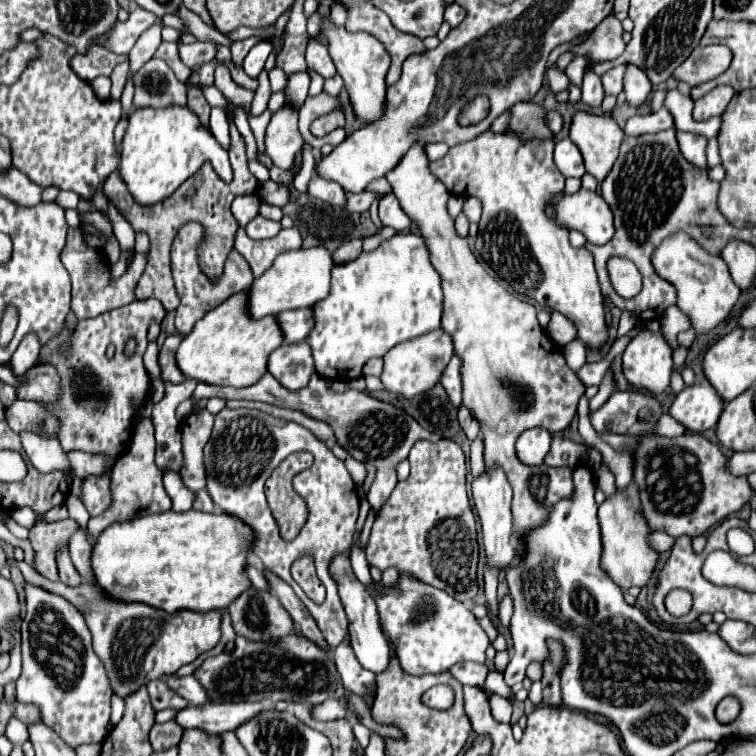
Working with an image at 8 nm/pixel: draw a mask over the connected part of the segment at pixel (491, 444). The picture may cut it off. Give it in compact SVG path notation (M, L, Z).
M415 142L405 152L401 162L387 172L387 182L393 188L403 212L417 226L429 248L429 260L441 276L443 286L443 318L441 328L451 334L455 356L461 360L463 404L481 424L485 442L485 464L503 466L513 486L513 534L521 536L527 530L547 520L549 508L573 492L573 470L551 466L525 466L515 454L515 440L527 428L545 428L559 432L569 426L577 412L577 402L585 386L565 364L559 348L549 340L547 332L537 322L533 304L519 300L497 284L477 262L465 238L455 232L453 218L447 212L451 192L429 172L425 146Z

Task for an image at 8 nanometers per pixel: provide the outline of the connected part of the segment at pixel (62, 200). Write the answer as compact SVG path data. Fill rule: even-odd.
M67 192L67 194L59 194L55 202L57 202L61 208L69 210L69 208L77 208L77 204L79 204L79 196L77 196L75 192Z

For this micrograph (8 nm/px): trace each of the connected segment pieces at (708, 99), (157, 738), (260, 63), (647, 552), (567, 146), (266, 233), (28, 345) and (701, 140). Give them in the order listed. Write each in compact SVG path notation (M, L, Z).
M717 86L713 88L709 94L705 94L703 98L699 98L695 102L695 108L693 108L693 118L695 120L709 120L713 116L719 116L725 112L729 100L733 98L735 90L729 88L729 86Z
M169 720L165 724L155 724L151 728L151 746L155 752L163 750L163 748L171 748L175 744L179 744L181 736L183 736L183 728L175 722L175 720Z
M261 40L257 43L257 46L253 46L249 50L249 54L245 56L243 60L243 70L249 78L257 78L269 58L269 54L272 52L272 44L269 40Z
M637 484L627 486L627 496L617 492L599 506L599 526L603 542L603 554L601 554L603 572L623 590L631 586L639 588L647 586L647 582L655 574L659 552L651 546L653 530L649 528L649 522L641 512L641 498L637 496Z
M569 138L555 144L555 164L565 178L583 178L585 174L581 152Z
M257 216L257 218L253 218L245 226L245 230L247 230L247 236L249 238L261 240L261 238L273 238L273 236L277 236L279 230L281 230L281 224L279 222L273 222L273 220L267 220L263 216Z
M29 334L29 336L25 336L25 340L21 340L19 348L15 350L15 354L13 354L11 362L9 362L11 372L17 374L17 376L25 374L33 366L33 362L37 360L37 356L39 356L37 336L35 334Z
M677 132L677 142L679 148L683 152L683 156L699 166L705 168L707 166L707 156L705 156L705 148L707 148L707 138L701 134L693 134L693 132Z

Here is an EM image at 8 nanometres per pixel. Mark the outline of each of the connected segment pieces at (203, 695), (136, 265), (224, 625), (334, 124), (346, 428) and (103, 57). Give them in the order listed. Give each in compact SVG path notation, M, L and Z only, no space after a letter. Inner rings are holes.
M167 676L165 680L167 680L169 688L173 688L181 698L187 700L189 706L205 706L211 702L205 688L193 676L183 676L183 678Z
M69 230L67 236L67 246L61 254L61 262L67 268L71 282L73 282L73 300L71 300L71 308L77 314L79 320L87 320L87 318L97 318L105 312L111 312L115 308L121 308L125 304L131 304L135 300L133 296L133 288L137 286L137 280L141 278L147 258L143 254L135 254L135 260L131 262L129 270L119 278L119 280L109 280L109 266L107 262L103 262L103 256L97 248L89 248L83 242L81 230Z
M223 610L223 616L221 616L221 640L217 642L217 646L213 650L217 650L217 654L221 650L225 650L225 644L235 640L235 632L233 632L233 626L231 626L231 618L229 618L229 612Z
M341 110L337 112L329 112L321 118L317 118L313 124L311 124L311 132L315 136L319 136L319 128L339 128L339 126L345 126L345 116Z
M265 374L257 384L249 386L249 388L223 388L223 386L209 386L209 384L197 384L195 388L195 398L223 398L223 400L259 400L259 402L267 402L273 406L281 406L281 408L291 408L291 410L299 410L305 412L309 418L321 420L325 424L329 424L333 428L335 440L355 458L361 460L363 464L373 464L377 468L377 480L379 484L373 484L367 500L369 506L373 510L373 514L377 516L377 512L381 510L381 504L385 504L385 500L389 498L389 494L393 492L395 484L397 484L397 474L395 474L395 464L405 460L409 450L413 448L413 444L421 438L427 438L429 432L425 432L425 428L421 428L409 414L405 414L403 410L395 408L393 404L381 402L365 392L359 390L351 390L347 388L345 392L333 392L323 376L313 376L309 386L305 386L299 392L291 392L287 388L283 388L271 374Z
M97 46L97 48L89 50L85 56L75 54L71 64L73 64L75 74L81 76L81 80L91 82L97 76L109 76L113 72L113 68L125 60L127 60L127 56L117 56L117 54Z

